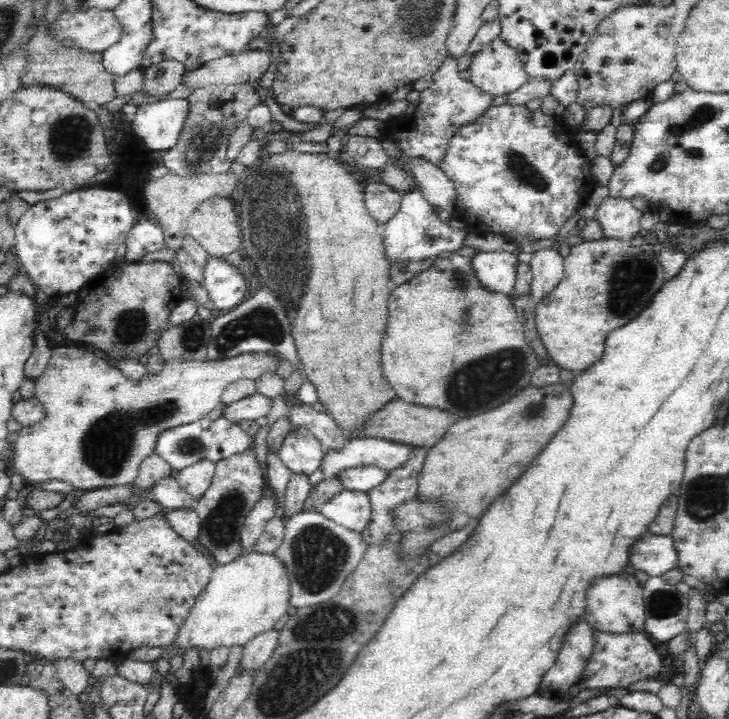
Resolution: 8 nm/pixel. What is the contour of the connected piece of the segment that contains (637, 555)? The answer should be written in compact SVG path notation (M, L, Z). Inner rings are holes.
M644 534L642 538L634 540L634 544L630 544L628 552L630 552L630 566L640 572L646 572L650 578L658 578L678 568L678 558L672 548L670 536Z

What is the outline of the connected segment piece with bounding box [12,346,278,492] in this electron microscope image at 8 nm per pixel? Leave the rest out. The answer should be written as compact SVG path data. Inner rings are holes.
M58 346L50 352L50 362L46 370L36 378L36 398L44 406L44 418L32 426L24 426L18 432L14 444L12 462L16 472L30 484L42 484L46 480L62 480L74 486L74 490L92 492L116 486L132 486L140 476L142 462L156 452L156 442L160 434L194 424L208 416L218 404L228 384L252 378L268 370L276 370L274 358L266 352L262 354L244 354L224 362L206 362L206 360L170 360L156 374L142 374L140 378L128 378L118 370L118 366L108 356L96 356L94 352L82 348Z

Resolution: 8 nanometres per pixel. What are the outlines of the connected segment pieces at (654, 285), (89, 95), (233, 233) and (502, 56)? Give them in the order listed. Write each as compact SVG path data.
M610 238L572 246L564 262L564 278L560 278L554 290L550 290L536 302L536 328L554 364L576 374L586 372L588 368L598 364L606 350L606 336L620 326L628 326L636 318L636 314L648 308L656 294L662 292L662 286L666 286L664 268L658 262L658 256L654 256L648 248L634 248L630 246L630 242Z
M40 26L34 32L34 40L30 44L32 48L32 60L30 68L26 70L26 76L22 80L22 86L52 86L66 94L72 94L82 102L84 106L104 106L118 98L116 94L116 78L110 70L104 66L104 54L90 54L76 50L72 46L58 44L46 30L46 26Z
M210 198L190 216L188 234L200 242L210 256L226 258L240 248L240 224L232 198Z
M496 38L484 46L474 56L474 62L468 70L472 74L472 84L494 98L514 94L530 80L518 50L504 38Z

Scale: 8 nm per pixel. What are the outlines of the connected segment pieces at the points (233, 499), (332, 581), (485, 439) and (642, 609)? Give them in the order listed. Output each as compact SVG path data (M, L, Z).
M256 452L234 456L216 464L216 476L212 480L210 490L196 502L196 512L202 518L196 542L208 552L212 564L226 566L238 560L240 556L244 556L244 546L240 538L244 528L244 516L258 500L264 484L264 476L266 476L266 468L262 468L256 462Z
M320 510L302 512L286 524L286 534L282 546L276 550L276 558L288 568L292 584L292 610L312 608L330 602L344 586L346 578L362 562L364 550L370 544L362 534L352 532L332 520L328 520Z
M570 384L526 386L510 400L494 410L478 416L460 418L454 422L444 438L428 452L420 474L422 498L440 498L456 506L454 524L450 532L464 528L482 516L490 504L504 494L528 470L530 462L550 444L550 440L570 420L574 408L574 392Z
M622 572L620 576L598 576L586 588L584 618L594 632L606 634L634 634L646 630L646 602L640 580Z

